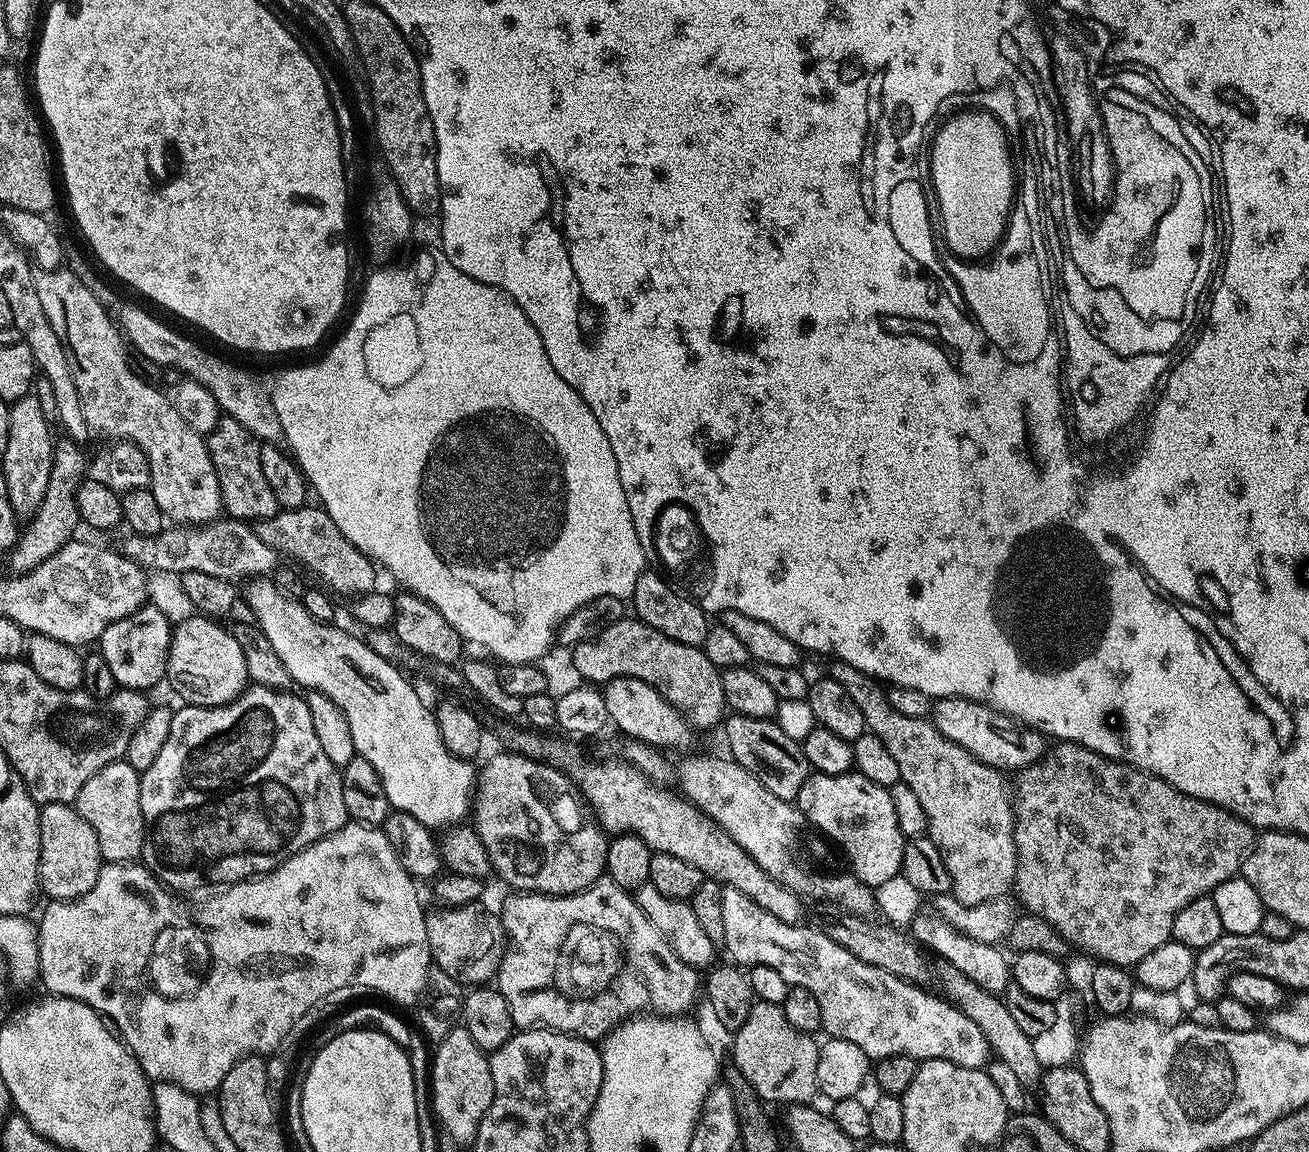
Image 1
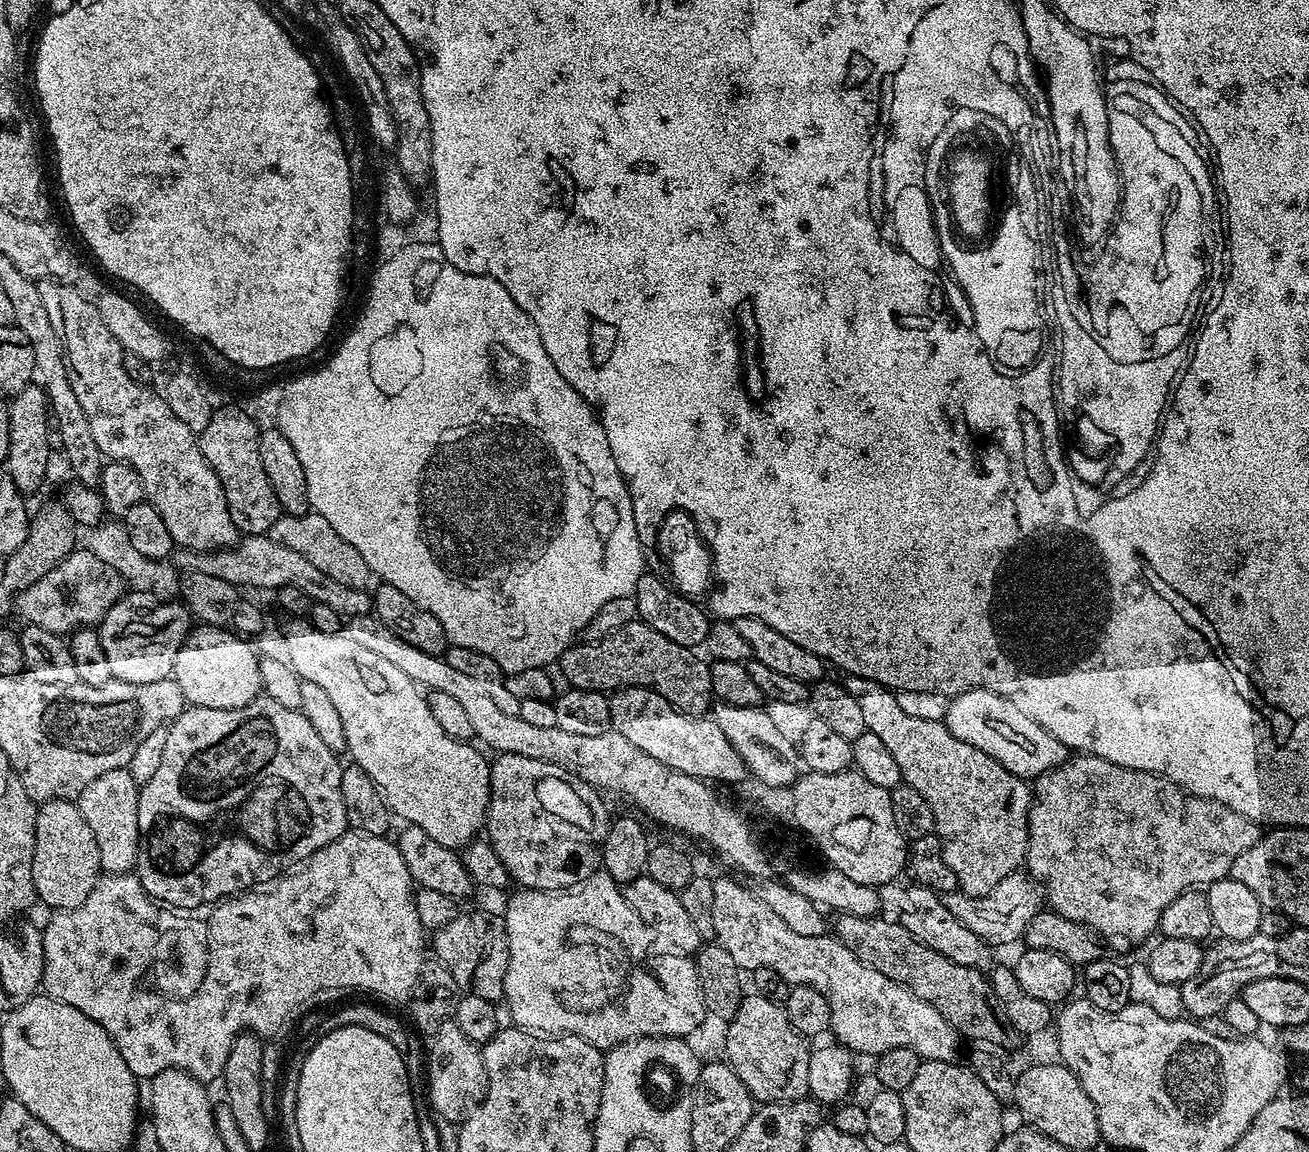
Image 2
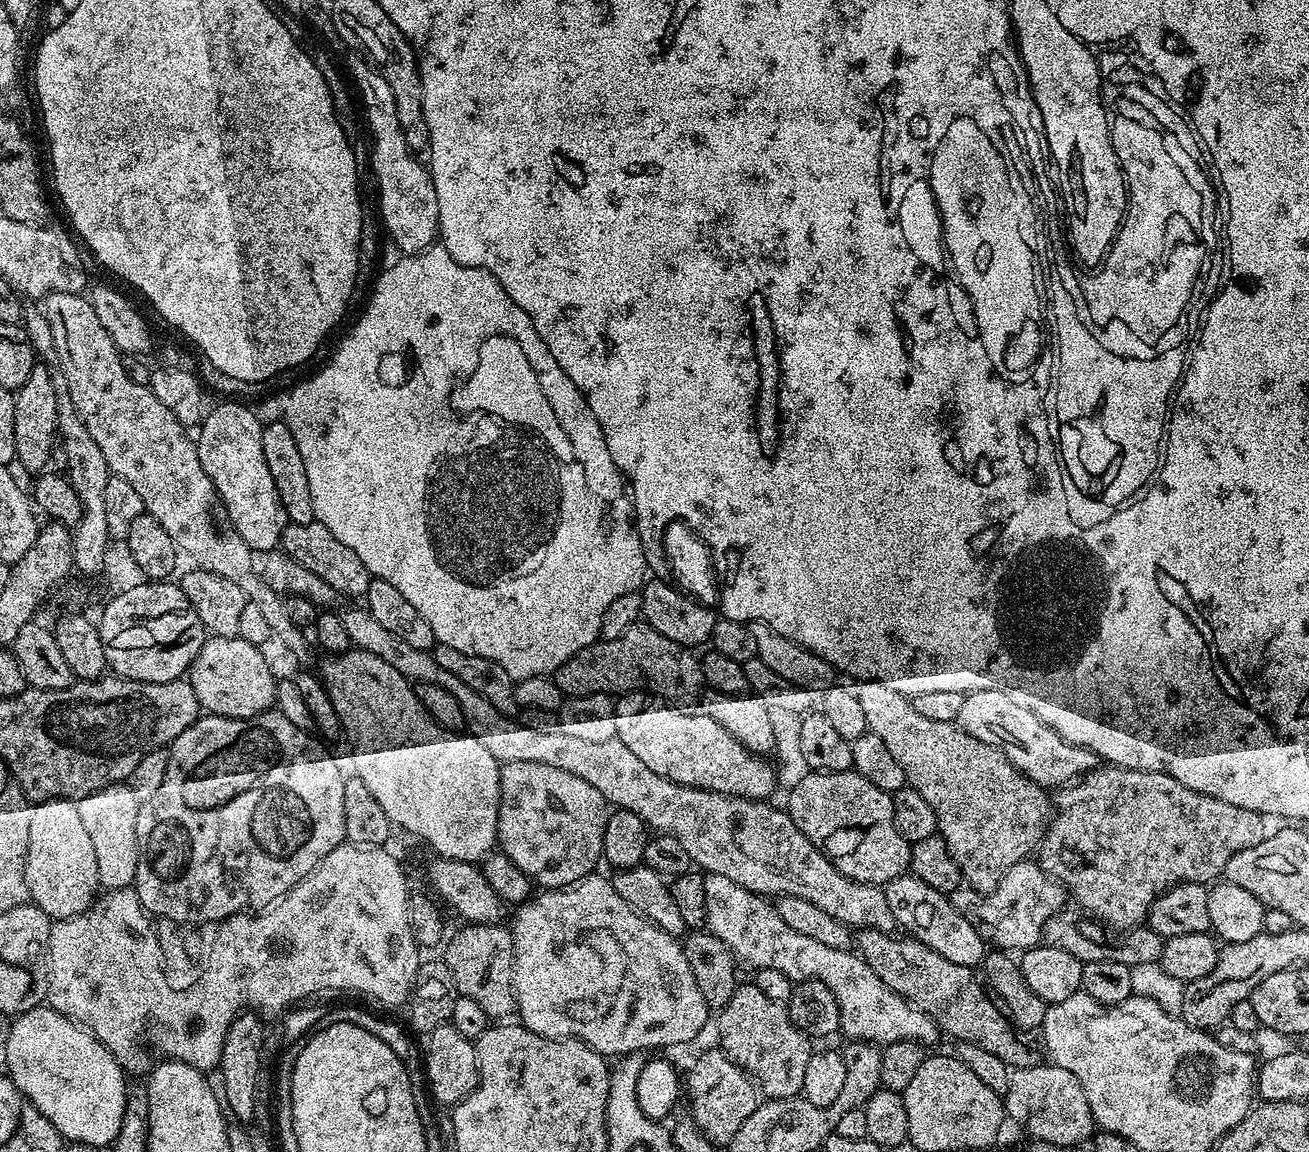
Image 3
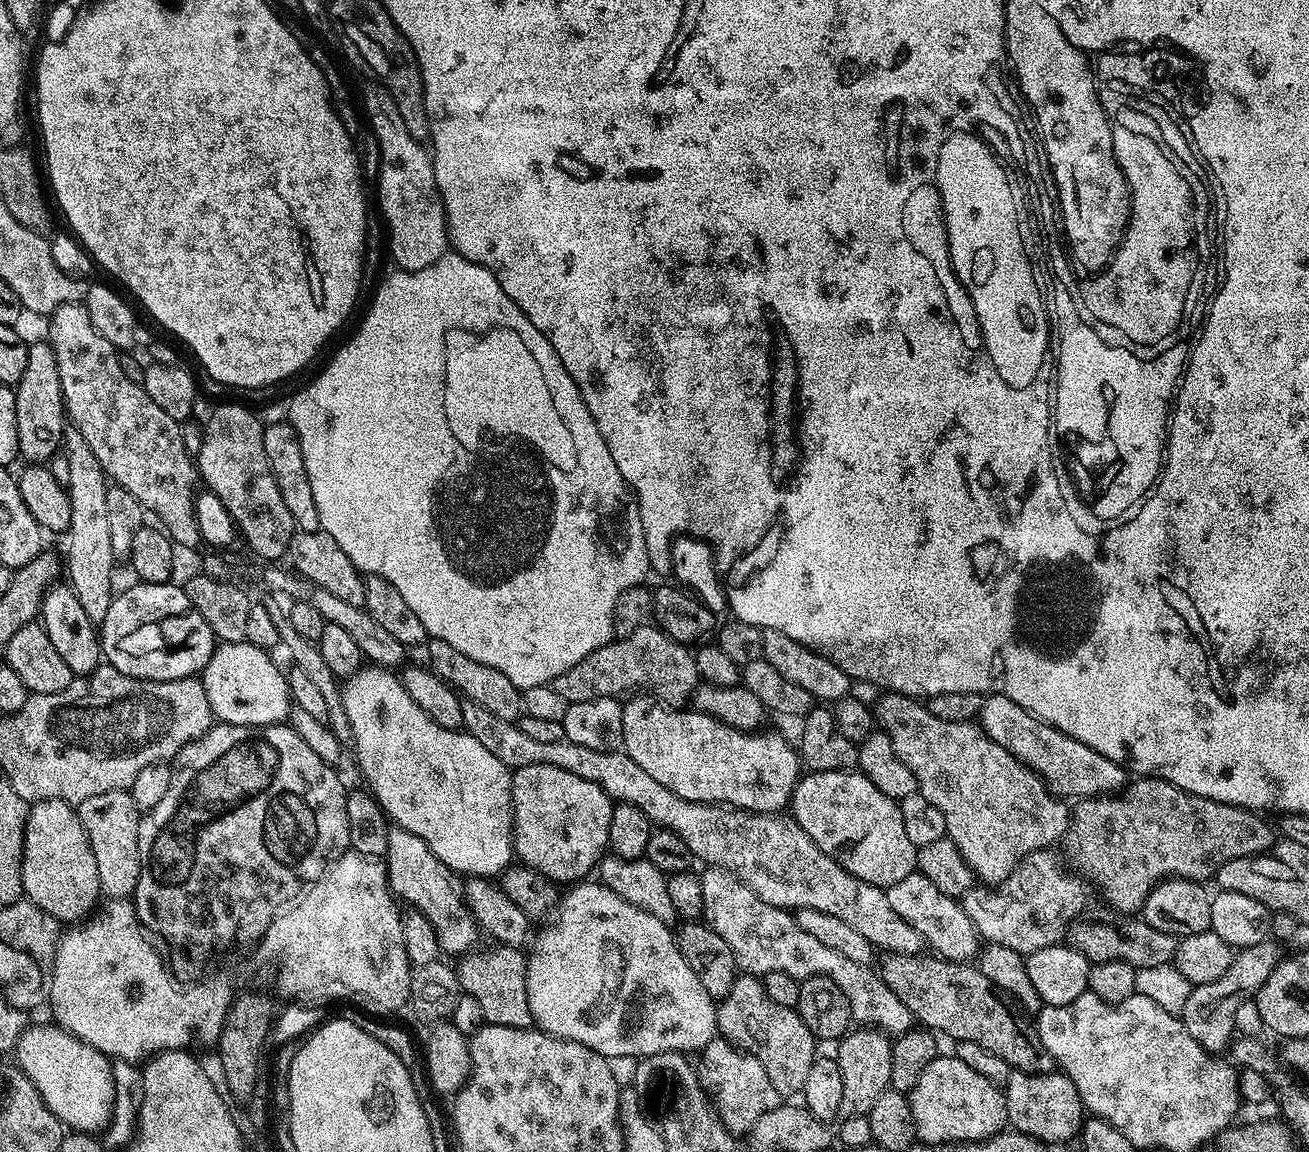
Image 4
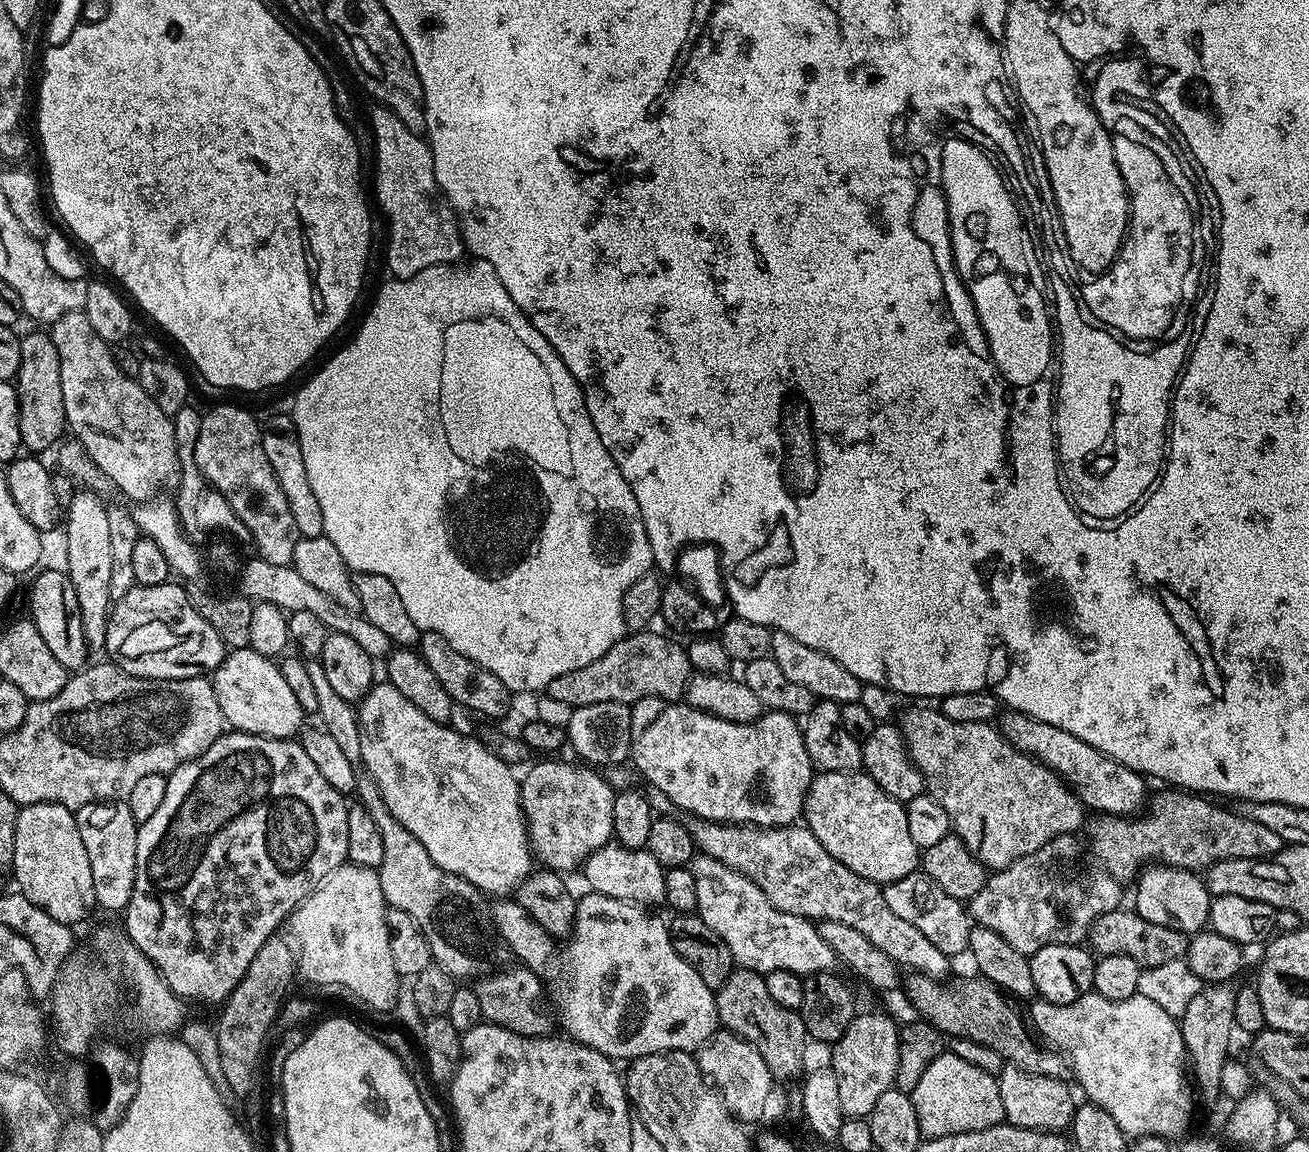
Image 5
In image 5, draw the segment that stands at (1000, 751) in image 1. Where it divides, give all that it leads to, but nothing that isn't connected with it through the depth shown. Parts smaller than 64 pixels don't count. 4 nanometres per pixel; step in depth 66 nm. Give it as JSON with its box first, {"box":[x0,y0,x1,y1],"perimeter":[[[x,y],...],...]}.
{"box":[998,710,1146,818],"perimeter":[[[1008,710],[1003,714],[1005,716],[1002,717],[1003,715],[1001,715],[999,717],[999,720],[1001,720],[998,720],[1000,733],[1002,733],[1018,751],[1024,752],[1028,756],[1033,756],[1036,760],[1041,760],[1051,772],[1056,773],[1056,775],[1076,793],[1076,797],[1080,799],[1080,803],[1084,805],[1085,809],[1092,811],[1093,808],[1093,813],[1096,814],[1127,816],[1132,818],[1145,807],[1146,796],[1144,800],[1144,784],[1146,784],[1146,780],[1140,773],[1131,772],[1126,766],[1122,766],[1122,762],[1118,762],[1114,758],[1110,758],[1106,754],[1094,750],[1094,746],[1082,742],[1082,738],[1074,738],[1074,734],[1070,734],[1058,726],[1050,726],[1046,722],[1028,716],[1025,712]]]}

